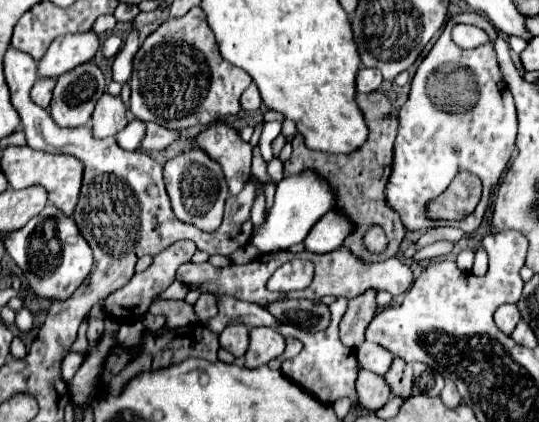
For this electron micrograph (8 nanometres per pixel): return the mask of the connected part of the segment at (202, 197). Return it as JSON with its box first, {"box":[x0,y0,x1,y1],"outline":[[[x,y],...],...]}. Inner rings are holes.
{"box":[165,149,229,231],"outline":[[[189,149],[179,153],[165,165],[165,185],[171,199],[171,209],[175,217],[183,223],[195,225],[201,231],[215,231],[223,221],[223,205],[229,197],[225,179],[221,177],[221,167],[205,157],[201,149]]]}

